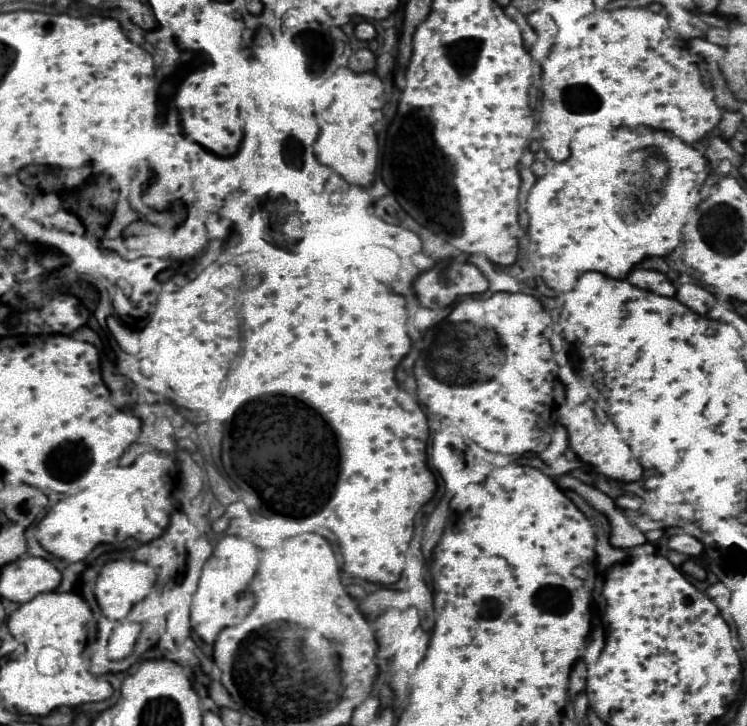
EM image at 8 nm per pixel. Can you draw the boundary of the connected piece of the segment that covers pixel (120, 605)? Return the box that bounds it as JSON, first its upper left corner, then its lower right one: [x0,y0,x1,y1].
[95,559,157,621]

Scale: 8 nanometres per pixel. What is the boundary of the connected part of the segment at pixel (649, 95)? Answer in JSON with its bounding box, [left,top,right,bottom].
[539,7,721,161]

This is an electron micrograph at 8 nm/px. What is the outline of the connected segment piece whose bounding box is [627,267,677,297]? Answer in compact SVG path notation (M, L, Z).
M633 269L627 277L627 281L639 289L647 289L651 293L663 295L663 297L675 297L677 287L659 271L649 271L649 269Z

